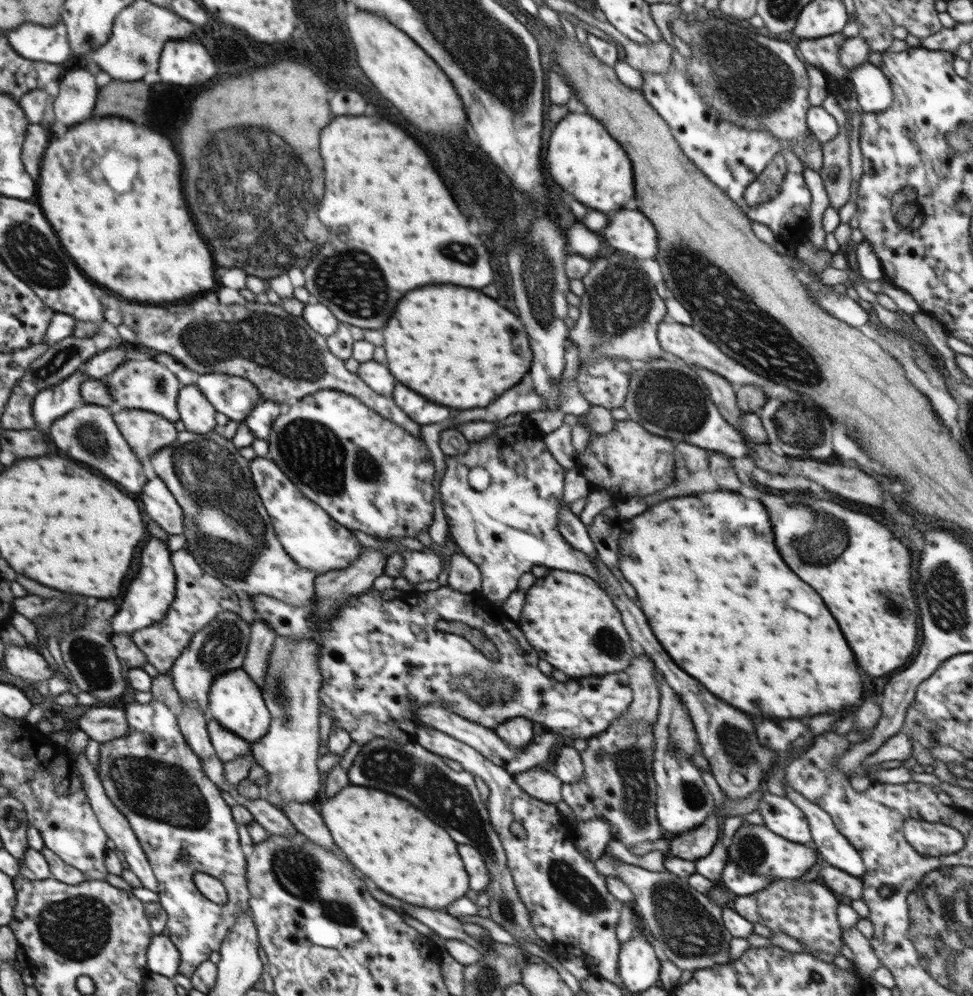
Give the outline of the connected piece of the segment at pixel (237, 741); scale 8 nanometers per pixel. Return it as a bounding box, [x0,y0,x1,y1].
[207,717,251,763]

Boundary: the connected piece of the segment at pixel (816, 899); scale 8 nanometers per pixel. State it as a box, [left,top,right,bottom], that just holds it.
[734,879,843,956]

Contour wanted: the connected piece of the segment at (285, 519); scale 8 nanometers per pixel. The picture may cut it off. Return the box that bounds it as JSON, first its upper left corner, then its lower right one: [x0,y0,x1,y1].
[250,457,364,576]

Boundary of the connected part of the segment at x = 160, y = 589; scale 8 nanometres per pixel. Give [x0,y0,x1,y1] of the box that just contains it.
[109,538,176,634]

